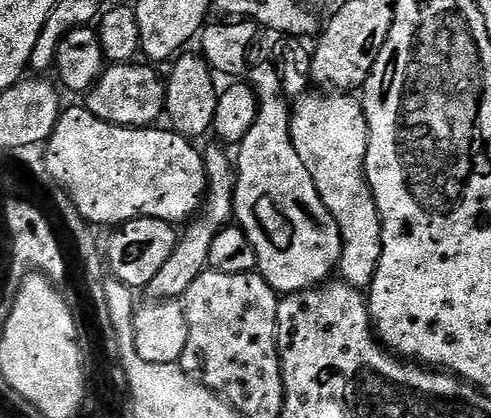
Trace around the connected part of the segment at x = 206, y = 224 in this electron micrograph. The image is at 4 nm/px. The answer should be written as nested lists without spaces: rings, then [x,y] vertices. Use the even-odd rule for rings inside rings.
[[[212,144],[207,147],[204,146],[203,149],[205,199],[192,220],[180,230],[179,240],[171,259],[167,259],[167,263],[163,263],[163,267],[159,267],[158,273],[151,279],[151,283],[147,287],[150,298],[184,298],[187,287],[191,287],[191,283],[195,283],[195,279],[199,279],[199,275],[206,272],[209,256],[211,255],[211,243],[215,243],[215,235],[219,235],[219,231],[234,220],[233,192],[237,186],[235,157],[224,144]]]

